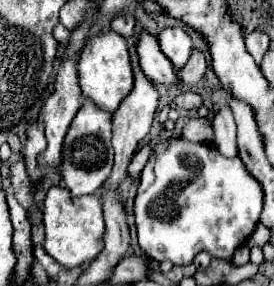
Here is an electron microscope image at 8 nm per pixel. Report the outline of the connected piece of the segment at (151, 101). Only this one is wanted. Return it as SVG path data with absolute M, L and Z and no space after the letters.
M134 41L132 47L130 47L130 59L132 59L132 69L134 69L134 89L132 89L132 93L120 103L120 107L116 109L116 113L112 115L114 167L112 167L112 173L110 173L110 177L106 179L106 183L94 193L96 197L104 197L108 191L120 189L120 185L124 183L124 179L126 179L126 175L128 175L128 165L130 165L130 161L132 161L132 155L136 153L138 143L148 135L150 125L152 125L152 121L154 121L156 107L158 107L158 91L154 89L152 81L150 81L150 79L142 73L142 69L140 69L138 53L136 53L136 41Z

